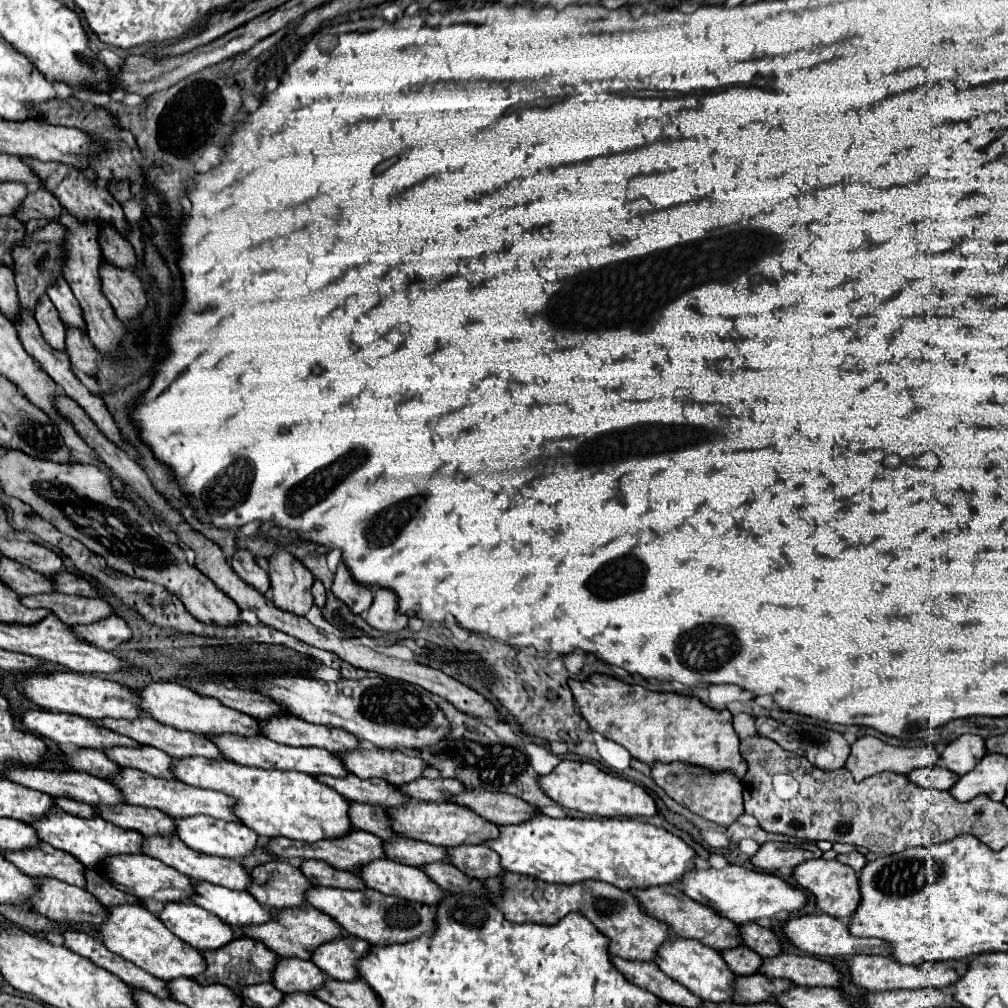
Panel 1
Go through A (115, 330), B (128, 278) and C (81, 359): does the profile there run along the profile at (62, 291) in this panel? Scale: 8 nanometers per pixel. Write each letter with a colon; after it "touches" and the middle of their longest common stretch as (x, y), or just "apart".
A: touches (76, 300)
B: apart
C: touches (74, 327)

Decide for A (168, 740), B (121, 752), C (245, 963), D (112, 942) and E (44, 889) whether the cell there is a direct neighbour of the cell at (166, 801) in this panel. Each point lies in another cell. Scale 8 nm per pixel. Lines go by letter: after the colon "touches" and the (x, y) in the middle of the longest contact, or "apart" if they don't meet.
A: apart
B: touches (147, 773)
C: apart
D: apart
E: apart

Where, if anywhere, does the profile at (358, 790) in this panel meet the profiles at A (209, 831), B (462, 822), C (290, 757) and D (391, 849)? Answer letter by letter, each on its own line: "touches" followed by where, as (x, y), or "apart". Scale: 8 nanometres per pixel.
A: apart
B: touches (399, 806)
C: touches (332, 775)
D: apart

